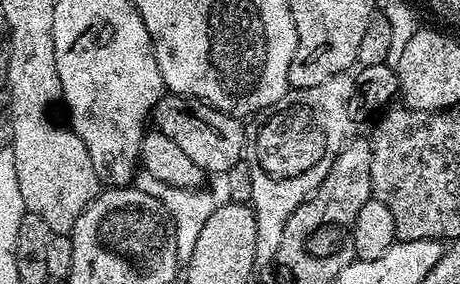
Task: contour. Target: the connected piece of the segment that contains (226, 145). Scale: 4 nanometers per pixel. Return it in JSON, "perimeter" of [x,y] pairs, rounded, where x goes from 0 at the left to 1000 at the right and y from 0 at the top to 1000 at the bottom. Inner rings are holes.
{"perimeter":[[[357,335],[337,370],[333,440],[367,475],[376,504],[385,504],[385,518],[393,518],[393,532],[402,532],[402,546],[411,546],[411,560],[420,560],[420,574],[441,595],[443,613],[493,609],[520,563],[530,563],[541,493],[530,430],[422,342]]]}

